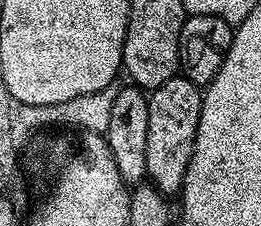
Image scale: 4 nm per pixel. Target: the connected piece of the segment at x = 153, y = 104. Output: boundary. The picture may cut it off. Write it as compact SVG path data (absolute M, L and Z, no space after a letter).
M184 75L171 77L163 85L152 88L148 96L147 113L147 169L148 182L166 197L176 196L183 185L187 165L195 149L195 133L199 129L202 88Z

